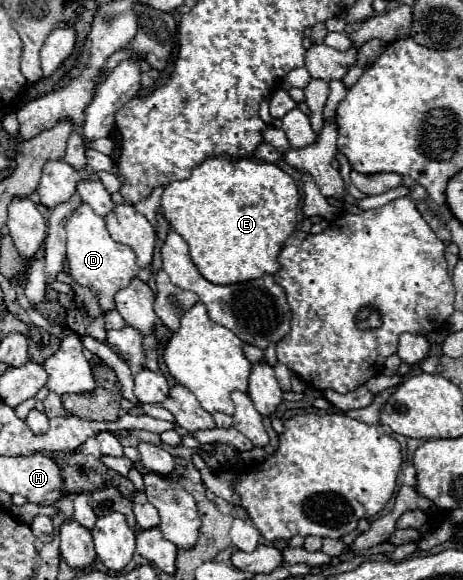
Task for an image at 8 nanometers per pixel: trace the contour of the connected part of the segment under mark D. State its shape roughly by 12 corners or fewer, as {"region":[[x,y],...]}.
{"region":[[87,203],[65,225],[71,277],[101,309],[139,273]]}

